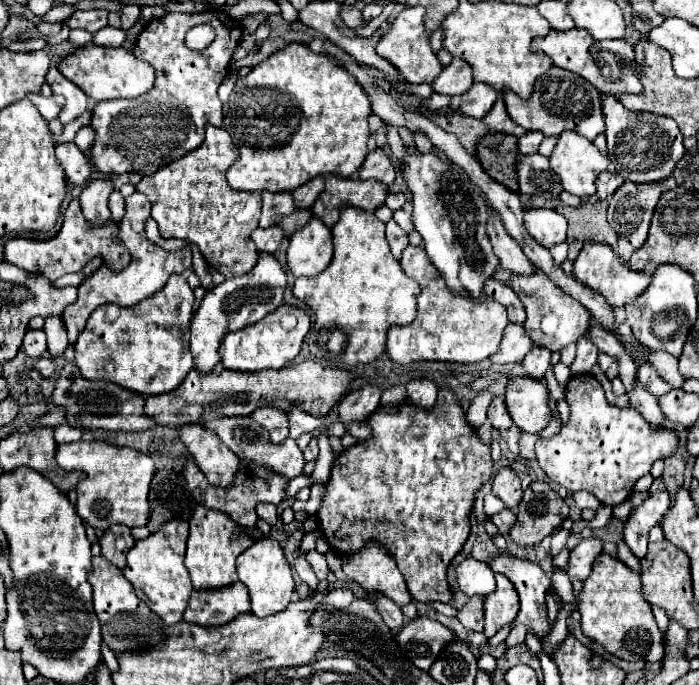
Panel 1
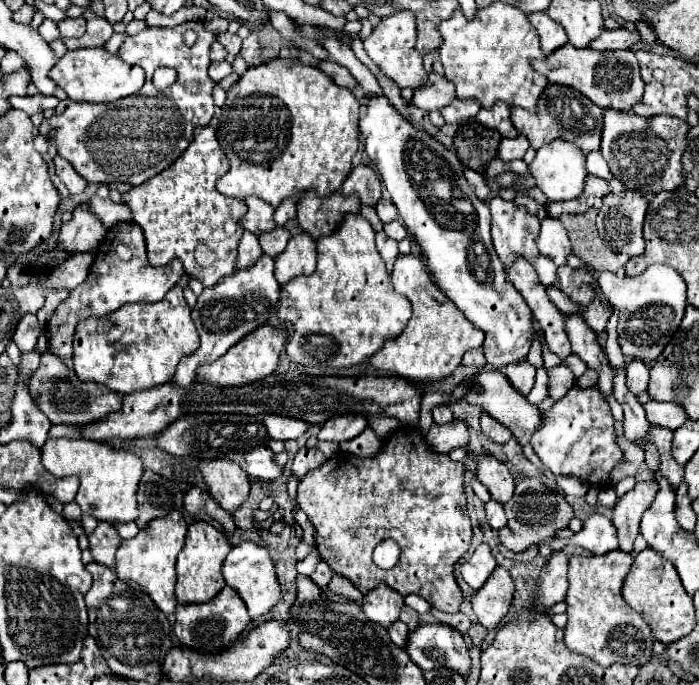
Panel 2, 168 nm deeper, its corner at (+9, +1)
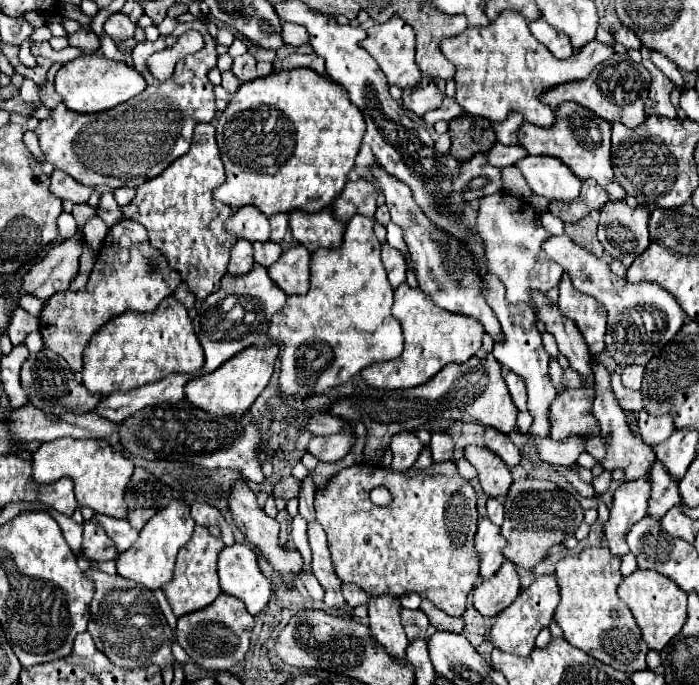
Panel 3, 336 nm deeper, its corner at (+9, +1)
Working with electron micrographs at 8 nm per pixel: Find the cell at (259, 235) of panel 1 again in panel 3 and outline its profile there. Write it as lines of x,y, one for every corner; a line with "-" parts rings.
238,239
234,247
230,249
230,261
226,265
228,275
246,275
252,269
252,245
244,243
244,239

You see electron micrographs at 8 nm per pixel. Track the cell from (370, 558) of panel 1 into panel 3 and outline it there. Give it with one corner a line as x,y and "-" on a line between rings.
380,595
368,601
368,619
374,639
398,661
406,659
408,639
400,623
400,599
394,595

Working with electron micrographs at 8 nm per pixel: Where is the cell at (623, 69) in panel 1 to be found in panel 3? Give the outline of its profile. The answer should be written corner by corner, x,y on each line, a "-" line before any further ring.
624,59
618,63
602,63
600,67
596,67
596,71
592,71
592,75
588,79
564,83
560,87
554,87
552,91
546,91
542,95
542,103
548,105
552,111
556,111
562,103
570,101
570,103
590,109
592,113
600,115
608,123
618,121
630,129
636,129
646,119
644,101
648,97
650,83
652,83
652,77
642,63
634,63
632,59

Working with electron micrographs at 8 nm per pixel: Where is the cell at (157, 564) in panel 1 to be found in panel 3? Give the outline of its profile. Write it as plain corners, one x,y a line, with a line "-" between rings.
172,499
162,511
158,511
140,531
138,541
126,549
124,553
118,555
116,565
118,565
118,575
132,579
148,589
160,589
164,583
168,583
172,579
172,571
174,571
174,561
176,561
176,553
180,547
184,547
192,533
194,533
194,521
190,517
190,505
184,501
176,501

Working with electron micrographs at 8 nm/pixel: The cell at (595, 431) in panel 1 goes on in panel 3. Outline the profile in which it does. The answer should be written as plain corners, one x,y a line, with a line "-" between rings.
584,387
564,389
556,397
556,403
552,403
552,439
560,441
568,435
598,435
600,431
592,415
592,399
594,391
584,391

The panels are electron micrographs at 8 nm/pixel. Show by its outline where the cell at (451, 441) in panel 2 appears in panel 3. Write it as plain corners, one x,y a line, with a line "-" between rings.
480,445
464,447
464,457
478,471
478,481
488,497
502,497
512,485
510,467
492,451

